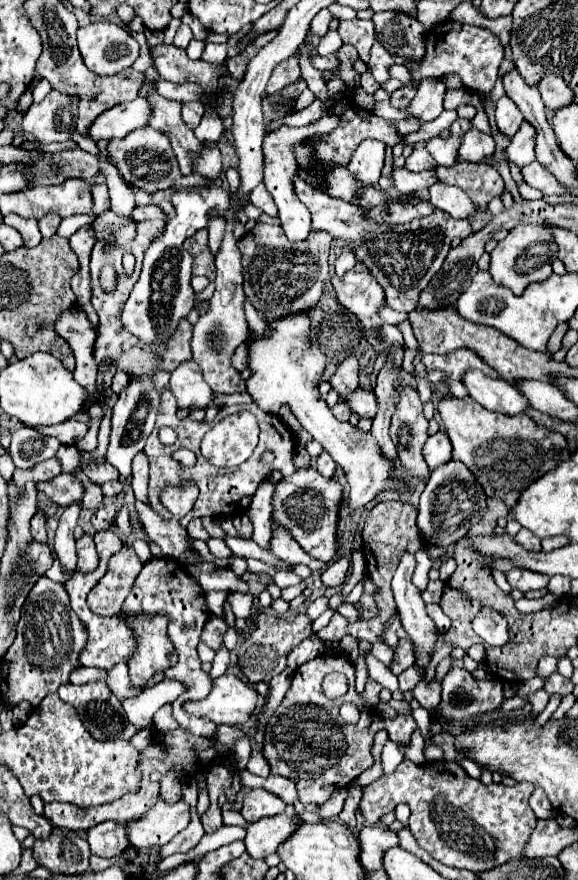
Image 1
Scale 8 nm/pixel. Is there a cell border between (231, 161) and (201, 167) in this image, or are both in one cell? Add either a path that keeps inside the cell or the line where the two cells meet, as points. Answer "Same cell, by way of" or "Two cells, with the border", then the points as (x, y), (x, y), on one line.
Two cells, with the border (216, 145), (217, 148), (221, 151), (223, 170)

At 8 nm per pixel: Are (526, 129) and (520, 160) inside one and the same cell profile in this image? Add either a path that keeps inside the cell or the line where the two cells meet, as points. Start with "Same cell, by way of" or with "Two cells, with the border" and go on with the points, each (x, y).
Same cell, by way of (516, 145)

